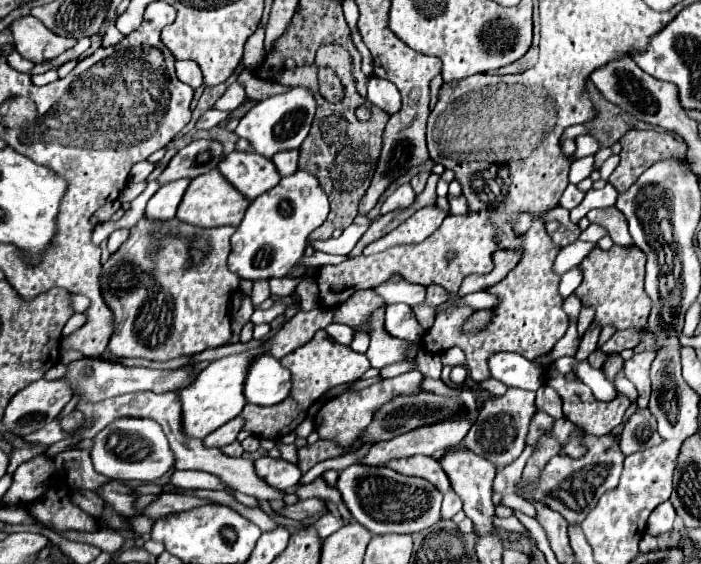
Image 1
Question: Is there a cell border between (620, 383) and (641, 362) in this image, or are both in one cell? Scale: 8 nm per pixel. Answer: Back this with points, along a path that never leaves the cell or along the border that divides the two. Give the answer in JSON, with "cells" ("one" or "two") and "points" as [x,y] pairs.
{"cells":"two","points":[[623,369],[625,371],[626,377],[632,383],[634,383],[636,389],[638,390],[637,402]]}

